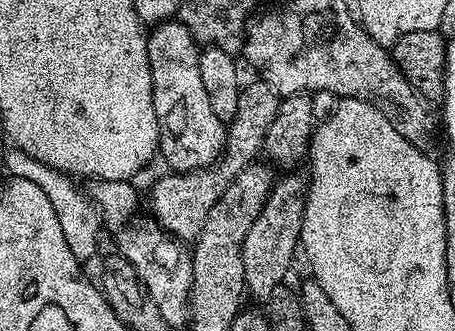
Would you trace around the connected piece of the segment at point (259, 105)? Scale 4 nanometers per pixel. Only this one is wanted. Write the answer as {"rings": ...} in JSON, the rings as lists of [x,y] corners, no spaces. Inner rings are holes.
{"rings":[[[254,81],[248,86],[246,83],[240,89],[237,112],[227,126],[227,145],[224,146],[223,153],[213,169],[168,172],[150,189],[149,197],[151,197],[151,210],[155,213],[154,221],[172,238],[195,239],[209,216],[209,208],[213,208],[213,204],[217,204],[217,200],[221,200],[225,188],[229,188],[231,181],[248,164],[260,157],[263,142],[269,132],[269,124],[273,124],[273,116],[277,116],[281,98],[266,82]]]}

